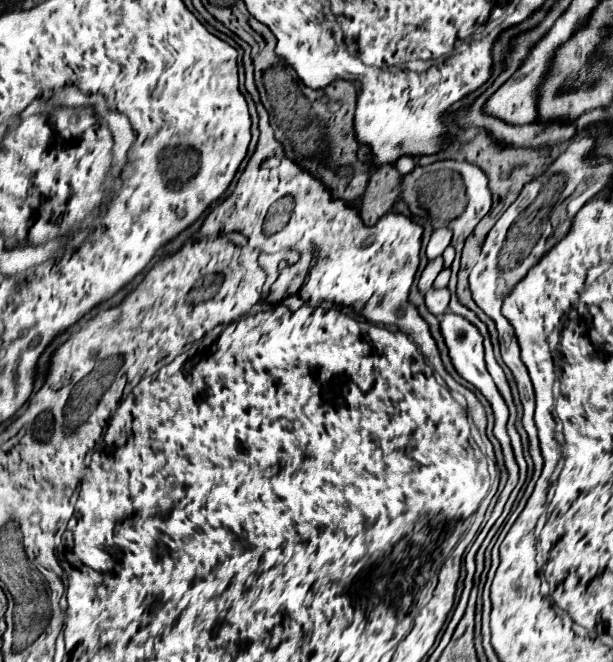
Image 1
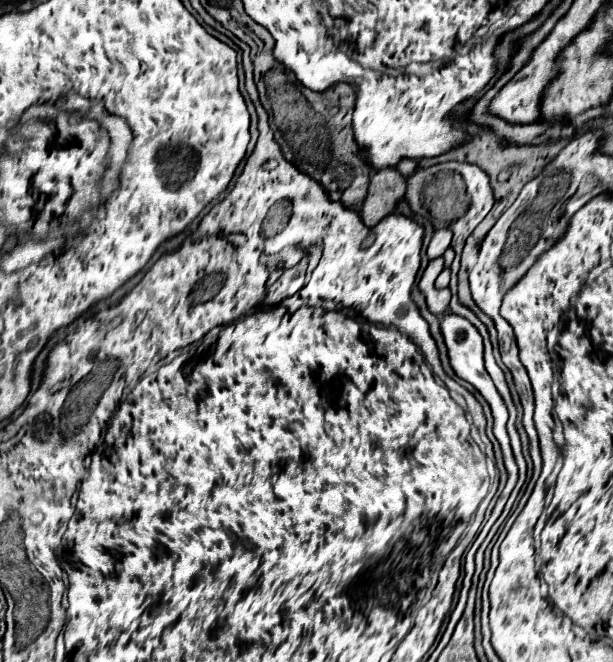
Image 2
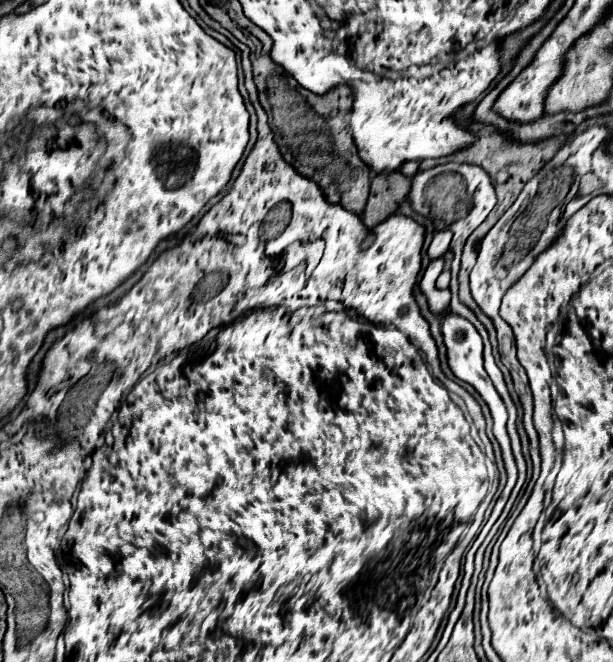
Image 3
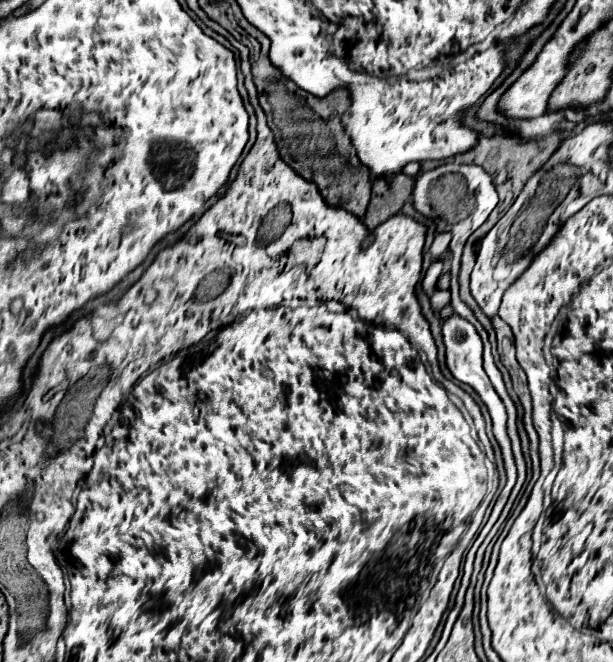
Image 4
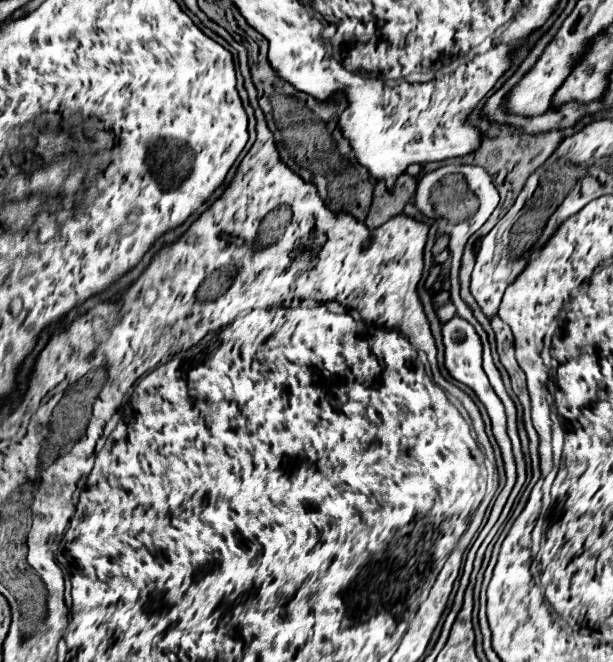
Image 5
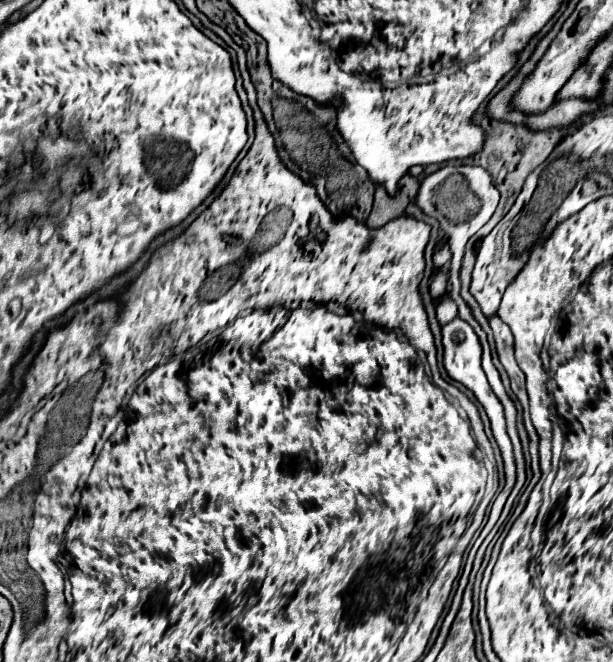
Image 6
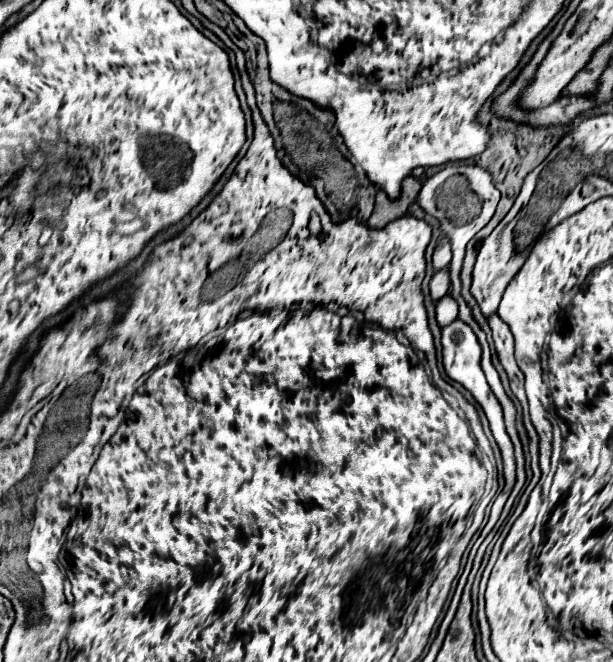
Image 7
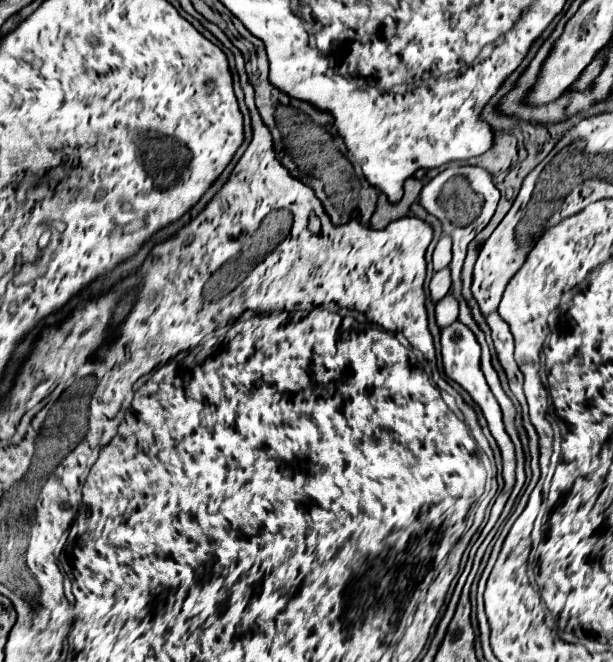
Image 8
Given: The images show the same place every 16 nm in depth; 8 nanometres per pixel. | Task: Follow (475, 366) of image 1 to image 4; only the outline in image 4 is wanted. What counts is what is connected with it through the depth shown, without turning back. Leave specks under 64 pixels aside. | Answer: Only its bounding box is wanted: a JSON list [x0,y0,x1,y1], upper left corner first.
[442,316,516,520]

